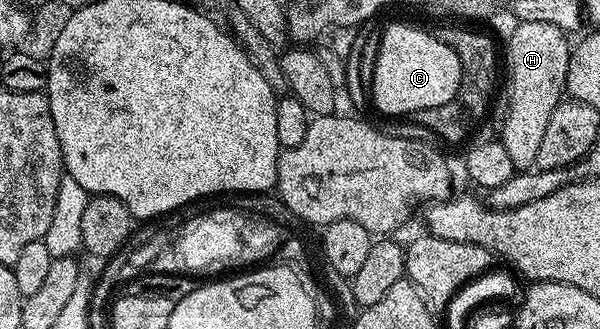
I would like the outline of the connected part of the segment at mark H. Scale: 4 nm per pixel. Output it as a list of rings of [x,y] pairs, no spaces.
[[[519,22],[516,29],[508,36],[508,49],[503,49],[502,56],[508,59],[508,113],[504,116],[504,125],[500,128],[498,139],[510,154],[510,162],[514,162],[517,170],[536,168],[538,149],[542,147],[542,137],[546,135],[546,126],[550,123],[550,114],[560,101],[565,99],[568,86],[568,71],[573,45],[568,44],[569,33],[558,30],[558,26],[550,26],[547,22]]]

